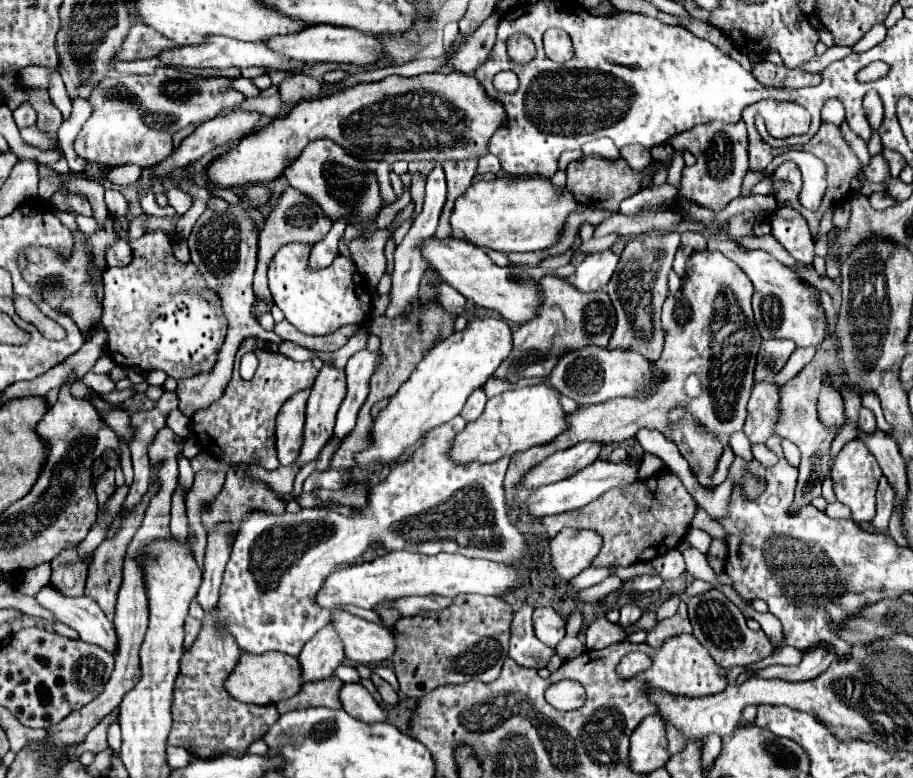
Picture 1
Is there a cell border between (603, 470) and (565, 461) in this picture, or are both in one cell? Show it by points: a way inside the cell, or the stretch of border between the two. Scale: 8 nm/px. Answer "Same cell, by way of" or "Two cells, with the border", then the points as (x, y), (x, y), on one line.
Two cells, with the border (532, 490), (568, 479), (583, 469), (588, 468), (589, 465), (592, 465), (599, 458)

